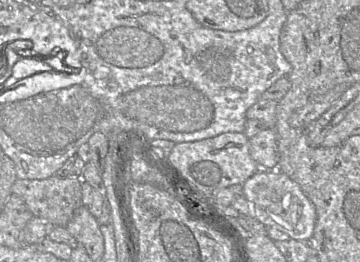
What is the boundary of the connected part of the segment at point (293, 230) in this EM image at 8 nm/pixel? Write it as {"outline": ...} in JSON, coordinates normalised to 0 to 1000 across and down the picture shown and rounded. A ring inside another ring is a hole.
{"outline":[[[719,645],[675,702],[675,748],[706,794],[706,832],[739,870],[764,870],[808,912],[861,920],[878,851],[878,794],[833,710],[767,649]]]}

